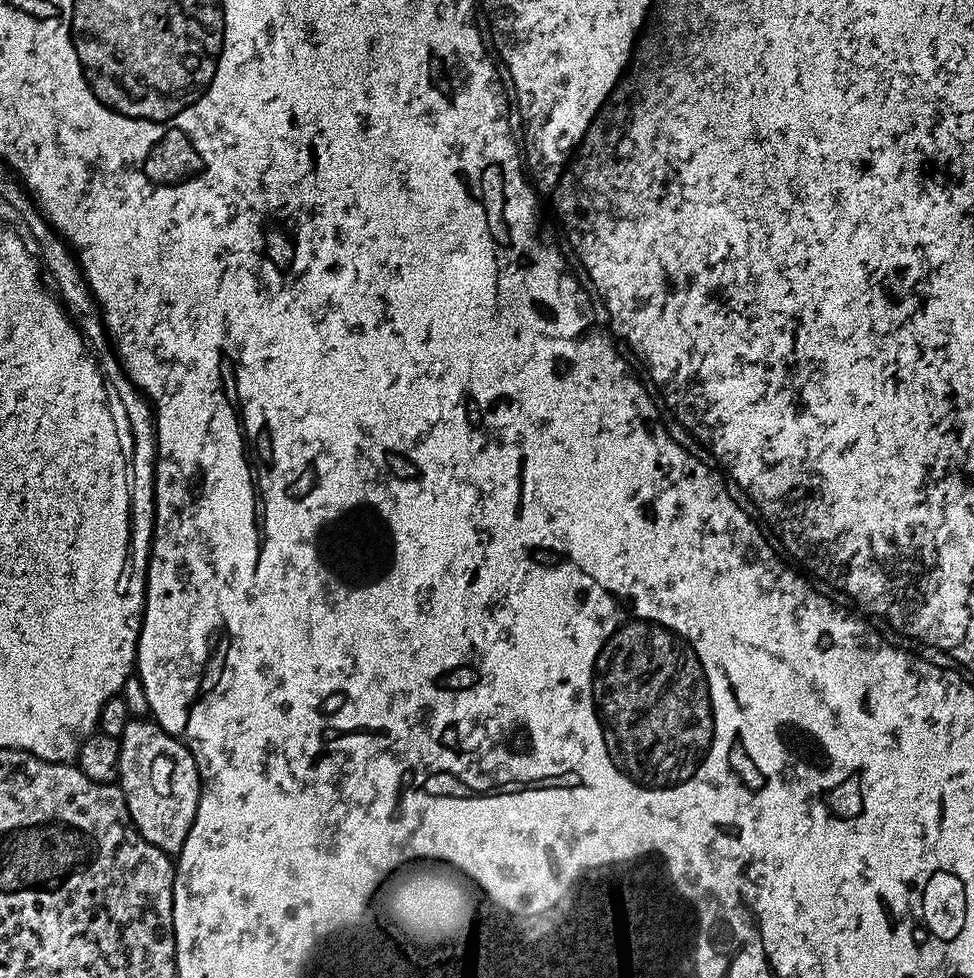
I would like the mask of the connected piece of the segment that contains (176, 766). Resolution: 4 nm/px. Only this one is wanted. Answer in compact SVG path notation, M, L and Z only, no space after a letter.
M148 718L129 719L120 741L118 786L126 798L132 824L158 850L178 854L190 834L200 801L200 771L190 750Z

